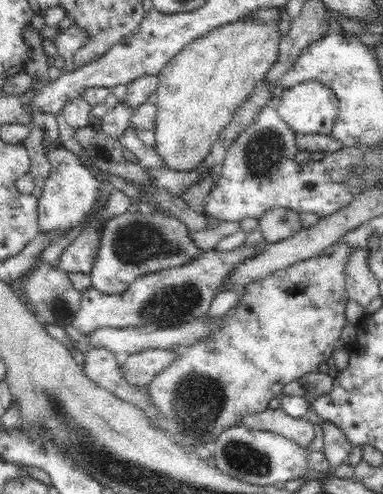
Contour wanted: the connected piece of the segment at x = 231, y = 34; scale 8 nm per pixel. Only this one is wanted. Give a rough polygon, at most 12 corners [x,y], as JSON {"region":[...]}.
{"region":[[239,19],[160,70],[154,149],[196,170],[278,56]]}

